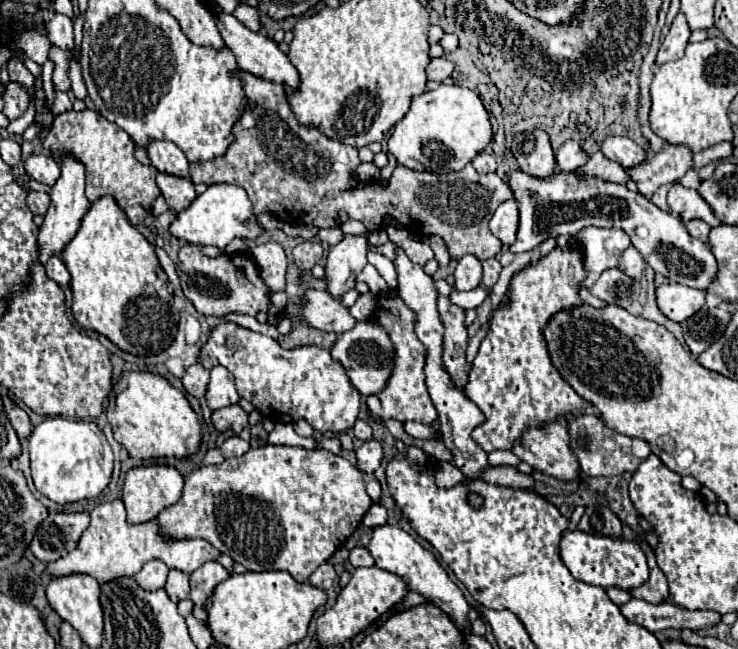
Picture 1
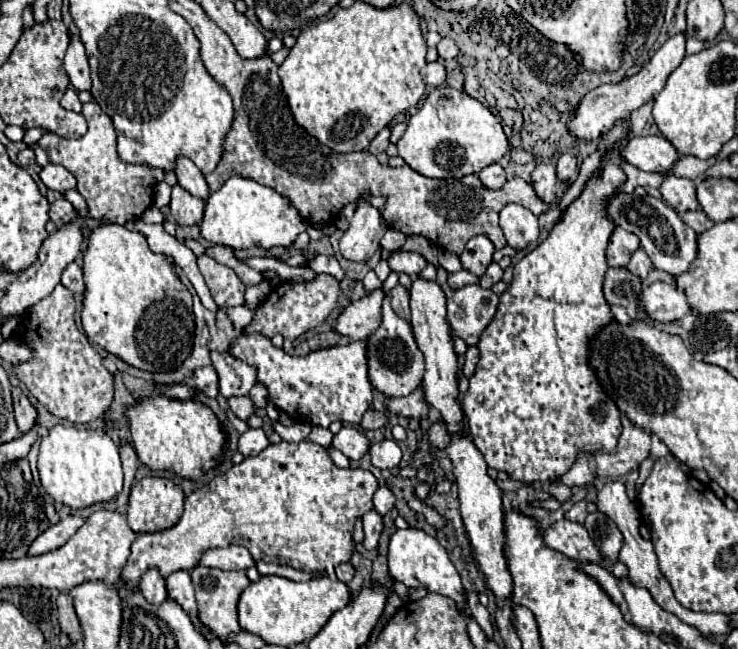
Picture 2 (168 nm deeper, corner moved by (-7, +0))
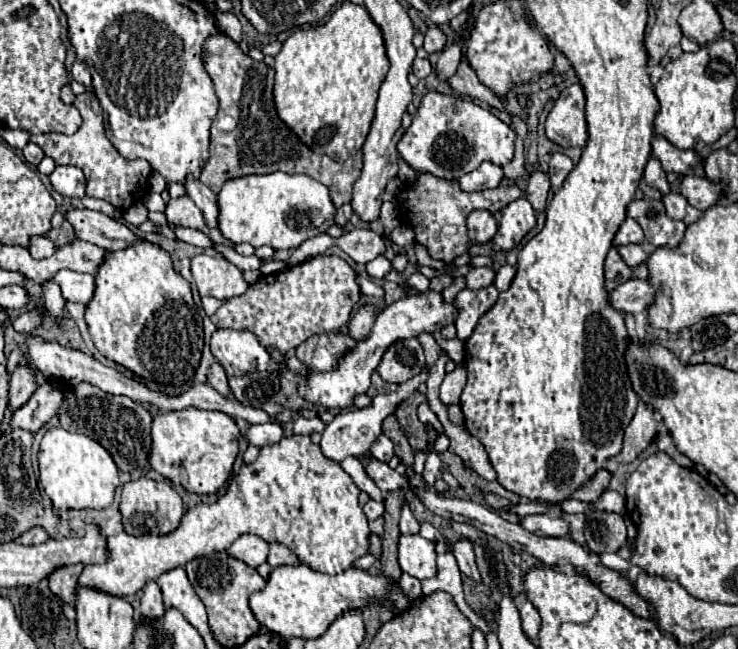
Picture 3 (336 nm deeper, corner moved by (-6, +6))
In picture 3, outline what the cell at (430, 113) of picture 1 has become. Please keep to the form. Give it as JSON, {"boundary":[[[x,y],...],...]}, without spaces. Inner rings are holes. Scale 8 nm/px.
{"boundary":[[[431,91],[423,97],[411,127],[405,131],[403,139],[397,145],[397,151],[401,159],[405,159],[417,173],[431,173],[439,179],[455,181],[477,169],[483,161],[491,161],[501,167],[507,165],[513,159],[513,147],[515,129],[503,123],[491,111],[465,97],[461,99],[457,95],[441,95],[437,91]]]}

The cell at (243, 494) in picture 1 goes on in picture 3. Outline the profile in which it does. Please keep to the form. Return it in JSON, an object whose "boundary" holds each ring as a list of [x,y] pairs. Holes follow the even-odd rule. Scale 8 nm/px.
{"boundary":[[[307,435],[283,437],[279,443],[263,447],[257,461],[245,465],[239,471],[227,493],[217,503],[201,503],[189,509],[183,515],[181,525],[173,533],[143,535],[143,537],[119,533],[115,537],[107,537],[109,559],[103,565],[85,565],[83,573],[79,575],[77,589],[91,587],[113,597],[135,595],[145,587],[147,581],[155,581],[165,571],[183,567],[187,561],[199,555],[209,555],[211,551],[225,551],[243,533],[253,533],[265,539],[267,543],[279,541],[289,549],[293,549],[301,563],[307,563],[315,571],[333,575],[353,567],[353,563],[369,551],[371,531],[369,531],[367,517],[357,503],[357,497],[359,497],[359,487],[353,483],[353,479],[337,463],[331,463],[331,459],[323,457],[319,445],[311,443]]]}

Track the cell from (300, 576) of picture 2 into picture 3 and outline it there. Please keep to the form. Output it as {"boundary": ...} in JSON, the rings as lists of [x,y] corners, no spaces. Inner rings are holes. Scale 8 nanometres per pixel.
{"boundary":[[[271,543],[271,551],[269,551],[269,559],[267,559],[267,563],[275,569],[275,567],[281,567],[281,565],[295,565],[299,559],[297,559],[297,555],[289,549],[289,547],[285,547],[285,545],[281,545],[281,543]]]}

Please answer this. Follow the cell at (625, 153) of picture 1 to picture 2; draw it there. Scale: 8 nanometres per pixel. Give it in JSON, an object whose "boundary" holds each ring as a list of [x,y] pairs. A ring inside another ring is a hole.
{"boundary":[[[630,137],[620,147],[620,155],[642,171],[668,171],[678,159],[676,149],[664,137]]]}

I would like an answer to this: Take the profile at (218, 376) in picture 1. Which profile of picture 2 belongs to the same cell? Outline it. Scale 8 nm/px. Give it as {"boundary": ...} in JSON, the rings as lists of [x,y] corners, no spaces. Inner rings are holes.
{"boundary":[[[212,351],[212,365],[220,379],[220,395],[226,399],[248,395],[256,383],[256,371],[242,361],[236,361],[230,353]]]}

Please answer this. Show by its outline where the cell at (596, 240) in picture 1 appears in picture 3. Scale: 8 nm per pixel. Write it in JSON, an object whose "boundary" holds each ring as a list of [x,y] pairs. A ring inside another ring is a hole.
{"boundary":[[[627,217],[623,221],[623,225],[619,227],[619,231],[613,239],[613,245],[629,245],[629,243],[645,243],[643,229],[633,217]]]}

